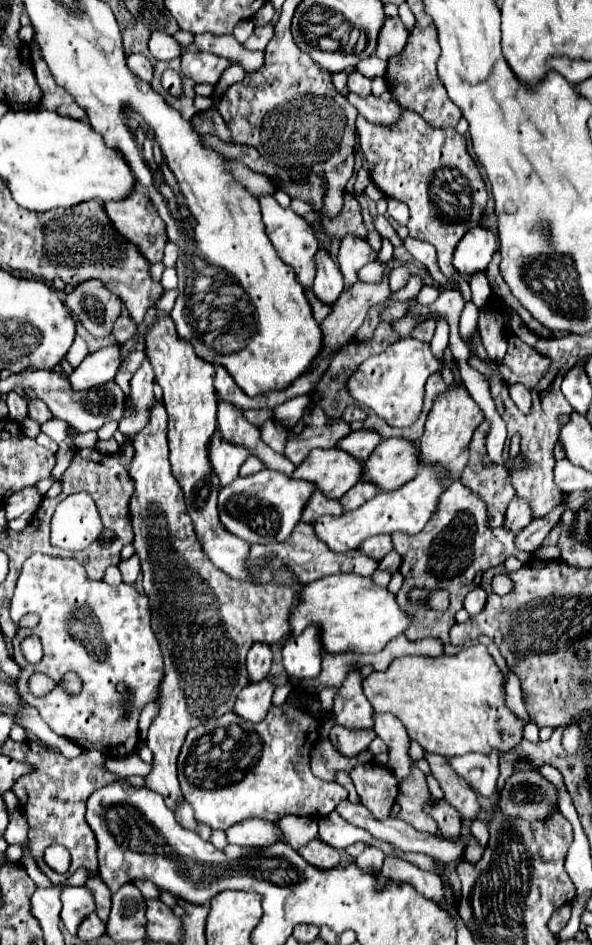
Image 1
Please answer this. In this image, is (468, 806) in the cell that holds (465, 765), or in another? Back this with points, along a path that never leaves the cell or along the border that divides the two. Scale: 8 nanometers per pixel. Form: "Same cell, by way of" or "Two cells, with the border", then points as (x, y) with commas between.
Two cells, with the border (448, 758), (449, 765), (469, 783), (474, 792), (478, 793), (480, 797)

